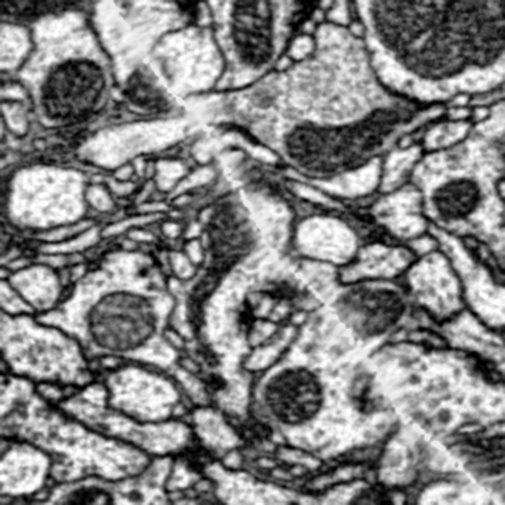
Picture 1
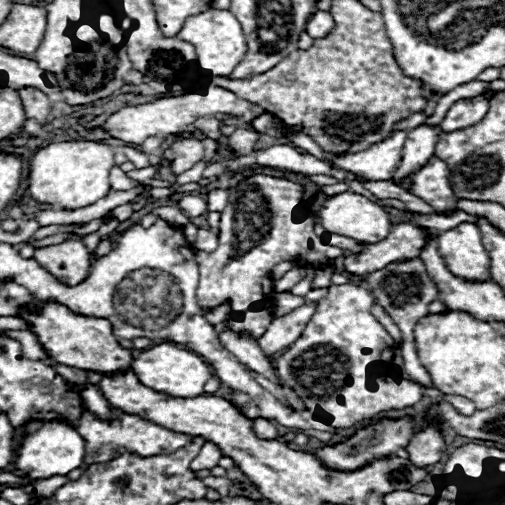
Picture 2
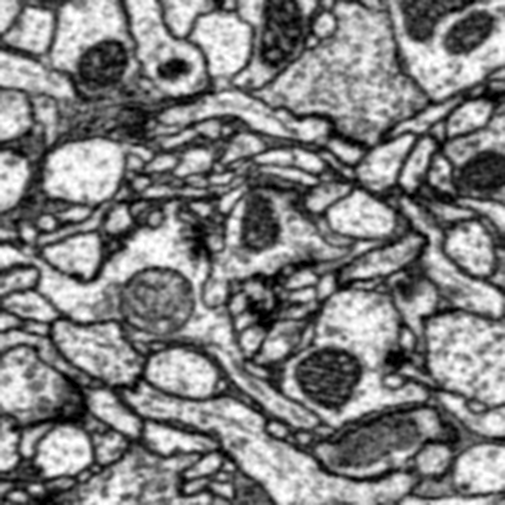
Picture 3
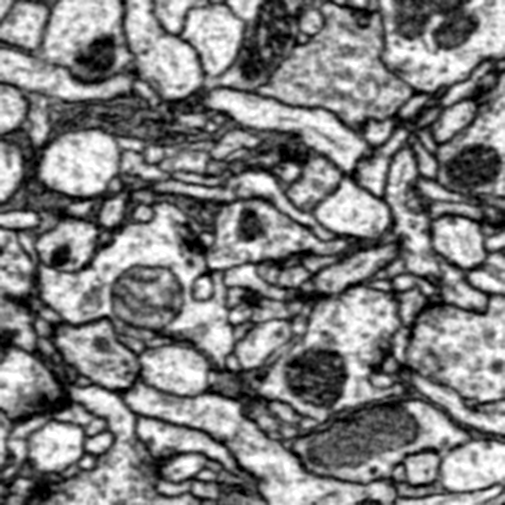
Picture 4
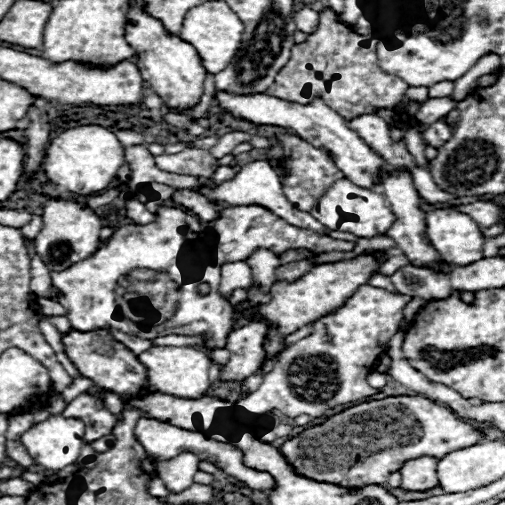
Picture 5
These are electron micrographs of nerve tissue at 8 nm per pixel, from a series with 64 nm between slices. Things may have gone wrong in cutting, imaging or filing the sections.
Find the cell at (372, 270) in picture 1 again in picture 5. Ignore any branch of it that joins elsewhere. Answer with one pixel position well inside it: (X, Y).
(327, 286)

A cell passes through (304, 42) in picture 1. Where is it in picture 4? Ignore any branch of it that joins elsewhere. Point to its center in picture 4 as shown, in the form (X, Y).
(311, 22)

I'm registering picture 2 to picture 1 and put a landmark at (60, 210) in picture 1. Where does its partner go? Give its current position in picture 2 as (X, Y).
(82, 191)

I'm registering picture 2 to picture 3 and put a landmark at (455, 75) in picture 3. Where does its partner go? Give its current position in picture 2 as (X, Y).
(447, 73)

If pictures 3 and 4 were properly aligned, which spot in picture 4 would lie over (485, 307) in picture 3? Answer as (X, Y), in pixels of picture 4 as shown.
(476, 305)

